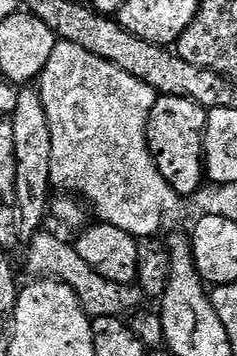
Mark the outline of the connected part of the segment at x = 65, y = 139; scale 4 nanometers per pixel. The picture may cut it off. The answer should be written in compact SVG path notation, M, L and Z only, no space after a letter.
M58 40L47 67L39 78L43 111L47 111L47 124L51 127L51 186L54 190L76 195L90 210L97 212L98 222L120 227L132 237L156 237L165 221L177 221L185 213L186 202L165 182L149 154L147 123L155 107L158 94L147 83L127 75L115 63L75 47L75 43Z

